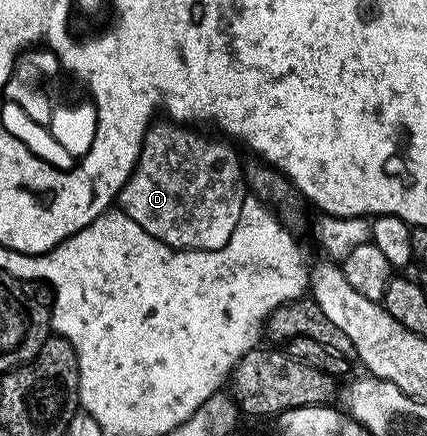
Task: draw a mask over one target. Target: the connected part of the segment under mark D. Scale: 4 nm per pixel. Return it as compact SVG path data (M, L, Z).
M179 123L166 124L152 124L143 136L143 143L137 149L139 158L135 161L135 170L127 182L122 182L119 190L118 208L129 215L137 227L149 231L149 235L174 249L213 251L225 247L225 243L229 243L229 235L233 235L241 219L245 196L244 166L239 166L239 157L230 149L232 146L226 140L210 141L194 133L191 130L194 128Z

